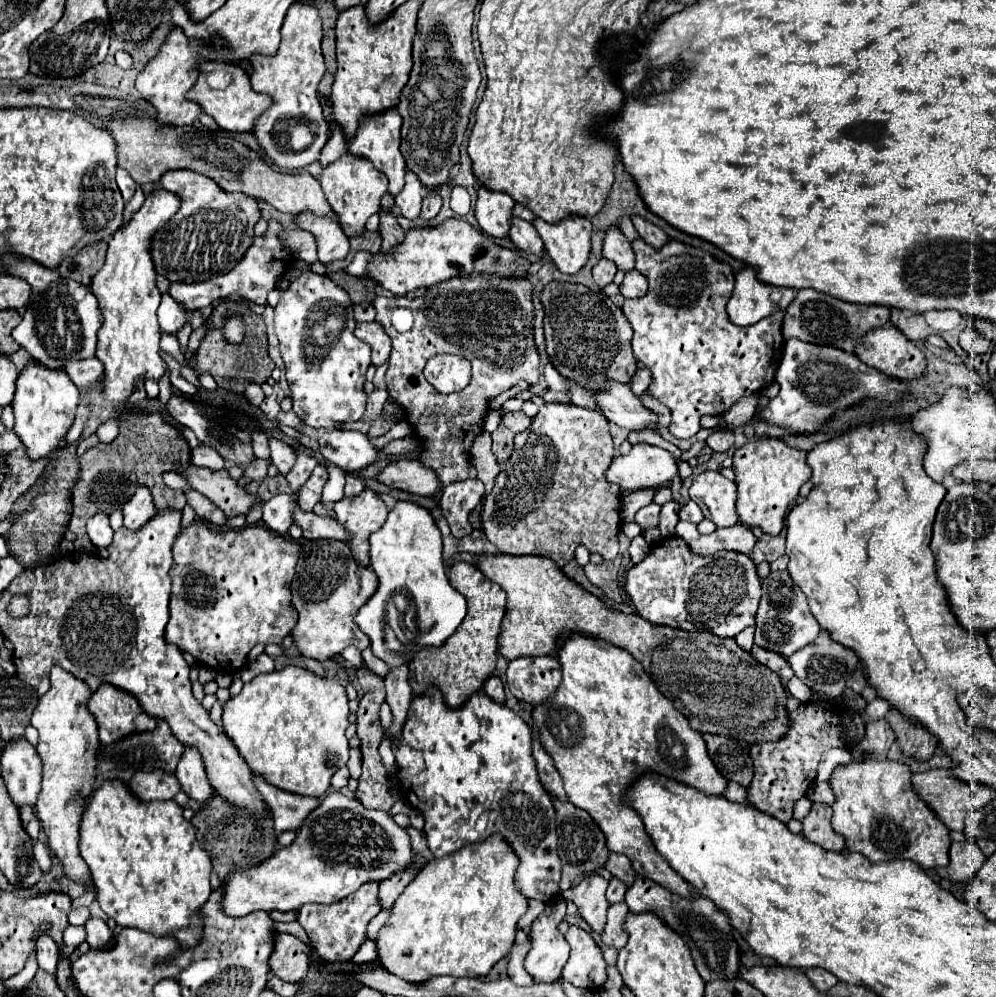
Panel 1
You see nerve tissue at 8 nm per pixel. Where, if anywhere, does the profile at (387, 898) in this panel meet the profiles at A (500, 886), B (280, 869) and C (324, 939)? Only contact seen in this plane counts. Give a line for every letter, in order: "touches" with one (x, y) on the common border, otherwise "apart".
A: touches (404, 888)
B: touches (396, 872)
C: touches (378, 897)

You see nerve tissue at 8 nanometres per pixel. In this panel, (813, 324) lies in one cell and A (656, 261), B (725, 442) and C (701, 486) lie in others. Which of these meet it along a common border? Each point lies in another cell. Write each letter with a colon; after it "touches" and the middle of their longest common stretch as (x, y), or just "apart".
A: touches (781, 325)
B: apart
C: apart

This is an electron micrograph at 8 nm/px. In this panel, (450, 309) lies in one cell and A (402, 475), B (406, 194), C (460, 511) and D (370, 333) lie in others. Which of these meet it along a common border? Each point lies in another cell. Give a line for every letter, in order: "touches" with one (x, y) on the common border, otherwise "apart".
A: touches (432, 471)
B: apart
C: touches (454, 482)
D: touches (387, 336)

